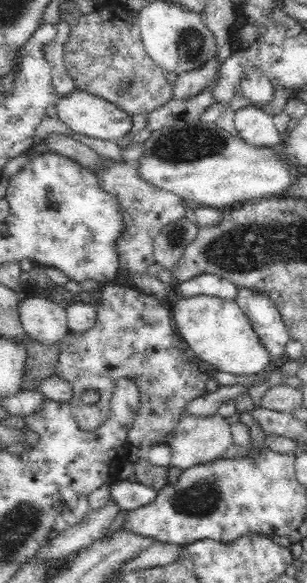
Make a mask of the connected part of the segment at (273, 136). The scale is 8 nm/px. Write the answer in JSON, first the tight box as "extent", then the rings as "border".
{"extent":[234,105,283,146],"border":[[[252,105],[238,108],[234,112],[234,128],[242,140],[256,146],[279,145],[283,137],[278,133],[273,116]]]}

